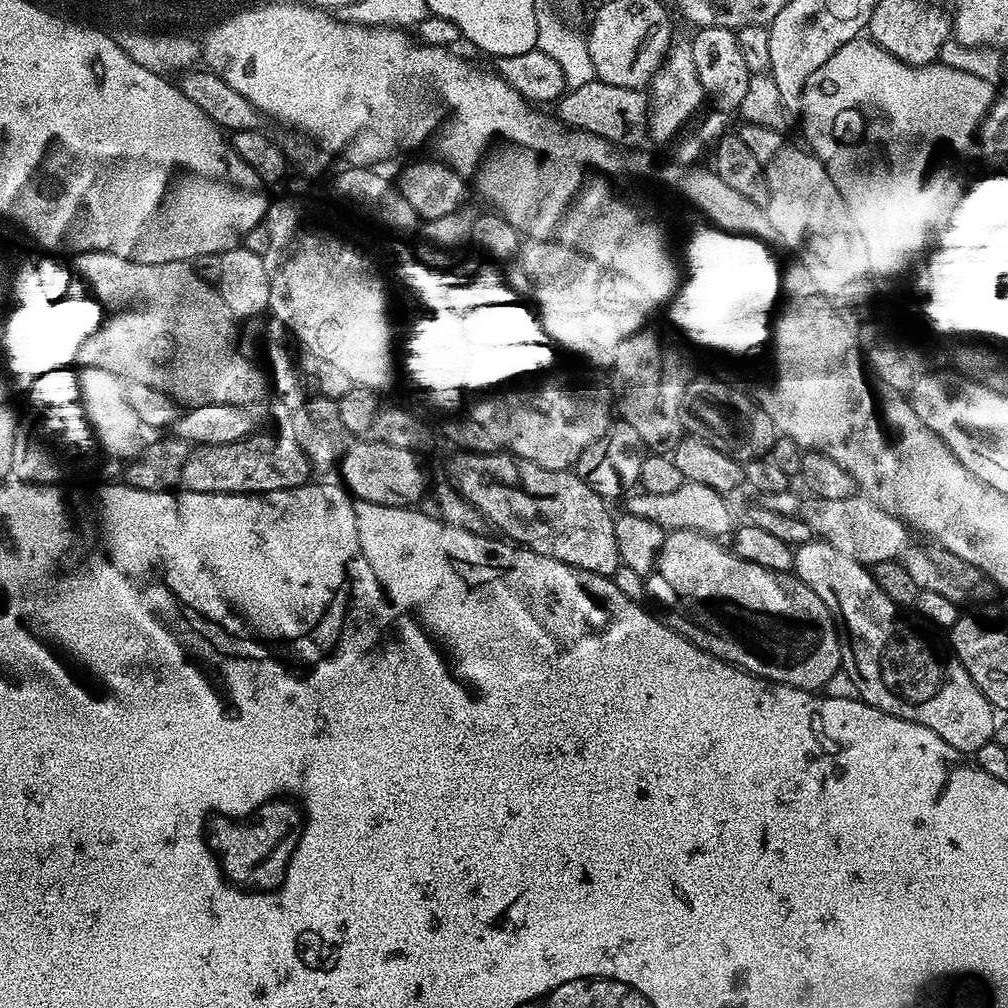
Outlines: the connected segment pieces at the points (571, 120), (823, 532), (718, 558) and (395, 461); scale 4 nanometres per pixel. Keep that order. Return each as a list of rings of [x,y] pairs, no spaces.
[[[594,79],[586,82],[586,86],[578,86],[565,91],[555,108],[555,115],[561,124],[567,124],[570,128],[577,128],[580,132],[589,132],[629,150],[640,146],[644,140],[644,134],[646,135],[649,131],[650,100],[638,88],[608,85],[602,80]]]
[[[863,494],[850,498],[805,499],[802,515],[806,526],[810,526],[813,537],[824,540],[834,546],[834,550],[847,554],[860,564],[871,566],[887,560],[900,560],[910,547],[908,525],[894,514],[882,510],[882,506]]]
[[[690,530],[668,532],[656,564],[646,577],[646,585],[647,599],[665,612],[666,623],[675,632],[702,651],[727,660],[753,676],[816,692],[830,682],[834,673],[841,671],[840,633],[826,602],[796,575],[766,570],[766,566],[744,560],[717,537]]]
[[[365,440],[349,443],[348,452],[340,459],[338,465],[339,479],[357,500],[374,502],[378,506],[394,506],[395,508],[411,508],[419,505],[424,499],[430,479],[420,465],[421,457],[410,450],[402,450],[398,446],[371,444]]]

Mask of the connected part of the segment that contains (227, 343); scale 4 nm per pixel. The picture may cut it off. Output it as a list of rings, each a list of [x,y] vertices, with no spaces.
[[[77,252],[71,257],[70,267],[73,275],[72,281],[70,282],[70,290],[57,302],[57,304],[51,305],[52,325],[54,326],[54,354],[52,355],[53,368],[97,368],[98,370],[110,370],[110,374],[119,376],[132,384],[154,386],[154,390],[162,390],[166,395],[173,396],[175,400],[184,406],[195,406],[197,404],[229,404],[230,406],[249,407],[256,406],[256,403],[258,403],[264,395],[269,395],[270,380],[266,375],[265,369],[261,367],[261,365],[254,364],[251,360],[247,360],[240,352],[240,346],[238,343],[238,318],[234,314],[230,314],[230,306],[226,306],[226,302],[222,302],[219,288],[207,284],[206,282],[202,282],[202,278],[198,278],[198,274],[193,270],[189,261],[179,260],[178,262],[154,262],[153,264],[147,264],[146,262],[130,262],[126,258],[118,258],[118,254],[110,254],[109,252]]]

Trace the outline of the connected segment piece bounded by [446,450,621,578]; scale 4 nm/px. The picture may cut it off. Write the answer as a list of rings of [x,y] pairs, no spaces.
[[[497,450],[487,452],[486,454],[478,454],[477,452],[461,452],[455,453],[456,457],[448,464],[447,483],[452,487],[457,488],[469,504],[473,504],[475,508],[484,515],[485,521],[489,525],[492,524],[497,528],[501,537],[507,538],[511,543],[519,544],[521,548],[528,548],[532,552],[542,554],[546,558],[554,558],[558,562],[562,562],[566,566],[574,566],[586,570],[590,574],[598,574],[599,576],[607,576],[612,578],[618,568],[621,566],[620,555],[618,554],[618,542],[614,539],[614,516],[613,513],[608,513],[609,505],[598,494],[594,494],[594,490],[590,490],[590,486],[586,486],[586,482],[580,476],[577,476],[575,471],[565,470],[546,470],[542,466],[538,466],[534,462],[524,460],[520,456],[514,456],[507,450]]]

